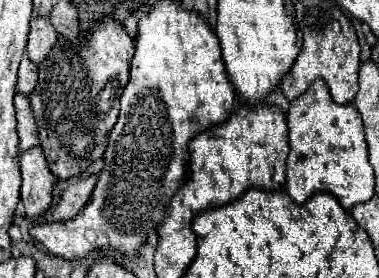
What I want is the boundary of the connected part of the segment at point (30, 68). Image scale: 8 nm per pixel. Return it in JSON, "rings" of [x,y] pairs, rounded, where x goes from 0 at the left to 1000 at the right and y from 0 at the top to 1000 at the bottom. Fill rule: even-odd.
{"rings":[[[61,201],[45,266],[45,324],[71,345],[77,331],[87,331],[92,302],[98,302],[98,230],[82,223],[71,201]]]}

